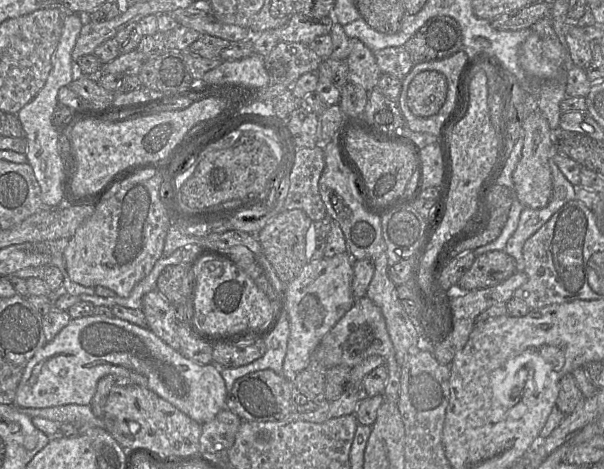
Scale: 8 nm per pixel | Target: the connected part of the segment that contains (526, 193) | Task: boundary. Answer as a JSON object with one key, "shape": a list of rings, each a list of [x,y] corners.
{"shape":[[[537,109],[522,122],[523,148],[519,162],[513,171],[514,192],[523,207],[540,209],[545,207],[552,196],[552,176],[549,156],[552,154],[552,130],[543,113]]]}

